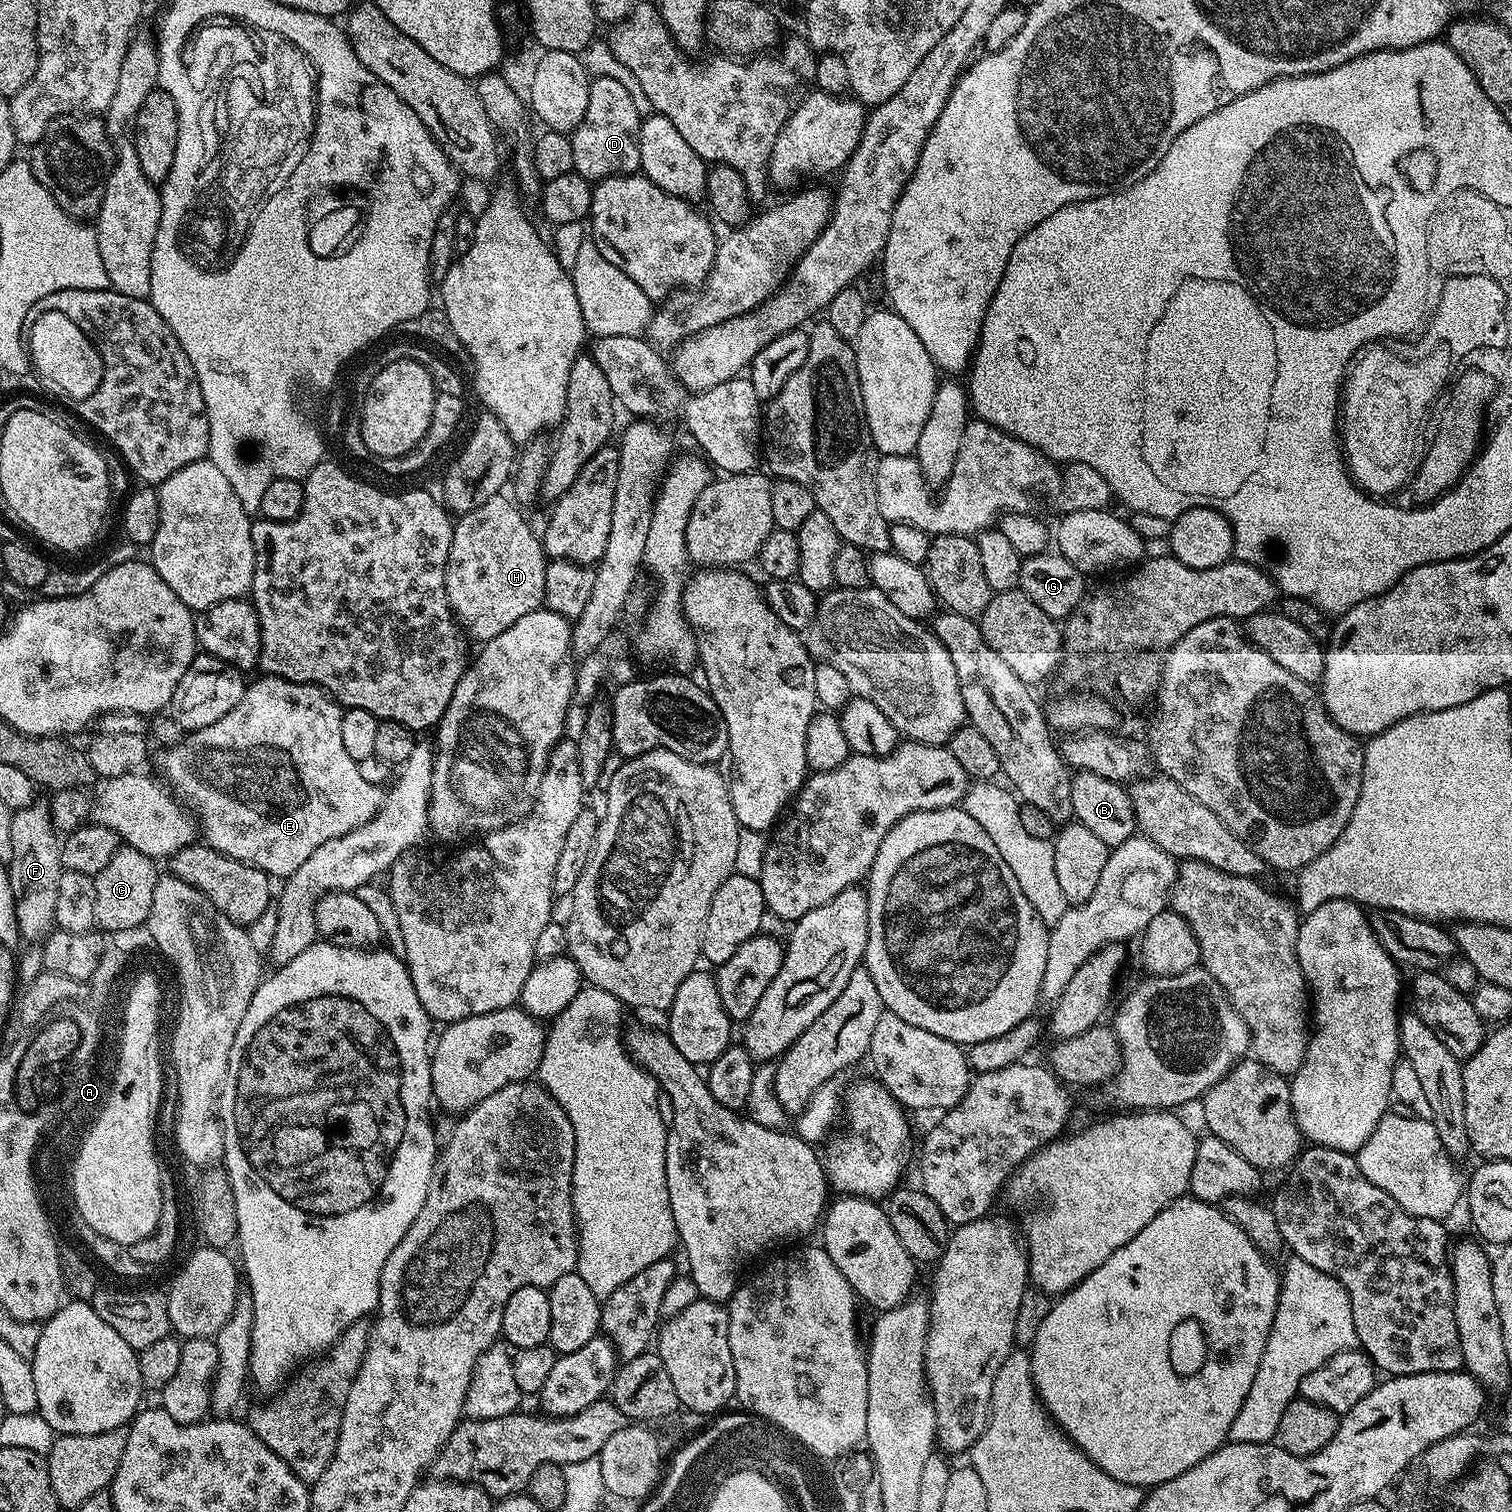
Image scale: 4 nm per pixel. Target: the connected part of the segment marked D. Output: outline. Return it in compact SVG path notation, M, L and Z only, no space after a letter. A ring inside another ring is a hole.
M595 77L589 83L590 102L586 118L571 133L574 146L573 172L589 182L599 182L611 176L635 176L640 172L638 134L642 115L634 106L629 91L617 79Z

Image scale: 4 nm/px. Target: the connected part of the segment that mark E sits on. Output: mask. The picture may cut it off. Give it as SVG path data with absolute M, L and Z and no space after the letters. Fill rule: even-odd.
M264 674L259 678L261 680L256 680L253 684L251 681L245 687L238 706L234 706L234 710L230 710L230 714L218 718L218 722L214 722L210 726L202 726L189 731L176 745L170 745L163 749L164 772L162 771L162 776L180 803L198 817L198 832L203 843L208 844L216 852L226 854L238 862L249 864L268 873L269 877L277 878L276 876L278 876L277 879L282 880L302 866L302 863L306 862L306 859L310 858L310 854L322 846L323 842L341 837L342 834L350 833L358 826L368 822L381 808L386 792L382 786L366 782L361 777L358 761L350 758L350 754L344 749L341 720L344 710L324 689L316 684L290 682L280 676Z

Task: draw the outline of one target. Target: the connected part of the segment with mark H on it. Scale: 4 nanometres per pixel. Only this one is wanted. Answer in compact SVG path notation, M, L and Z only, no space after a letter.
M495 496L482 502L478 510L463 513L452 530L446 566L448 605L461 629L479 642L498 638L502 630L514 626L518 618L535 612L544 602L548 565L544 545L537 529L535 532L528 525L521 509L506 497Z

